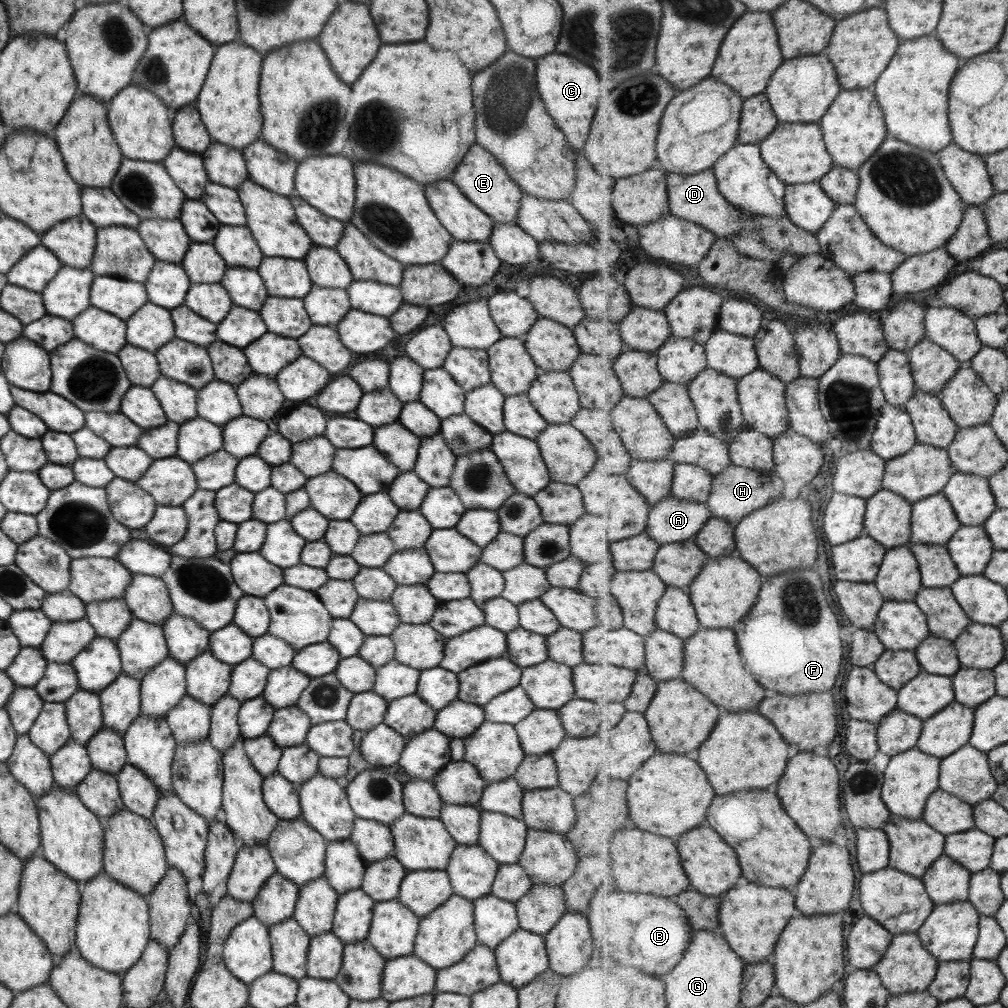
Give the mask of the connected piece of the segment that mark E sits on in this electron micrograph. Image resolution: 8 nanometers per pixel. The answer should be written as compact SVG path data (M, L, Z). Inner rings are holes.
M473 143L460 163L454 169L450 181L473 204L492 221L513 225L523 194L520 188L507 176L501 165L486 150Z

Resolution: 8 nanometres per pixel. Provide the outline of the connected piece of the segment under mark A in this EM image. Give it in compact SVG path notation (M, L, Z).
M670 495L653 505L646 532L659 545L682 543L694 540L711 517L707 503Z

